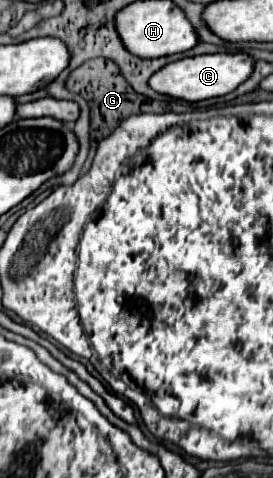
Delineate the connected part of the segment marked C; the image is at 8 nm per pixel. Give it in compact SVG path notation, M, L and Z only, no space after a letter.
M214 53L214 55L184 57L180 61L168 63L158 73L154 73L150 79L150 87L158 93L194 103L194 101L232 93L238 85L250 79L250 75L254 73L254 65L256 65L256 59L250 57L248 53Z

